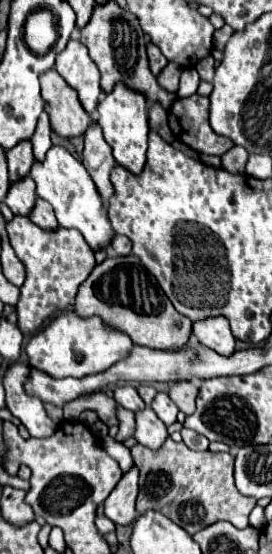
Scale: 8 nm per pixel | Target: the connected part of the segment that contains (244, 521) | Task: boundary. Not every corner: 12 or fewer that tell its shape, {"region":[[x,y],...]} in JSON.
{"region":[[168,438],[132,446],[140,514],[190,536],[220,520],[248,526],[234,458]]}

